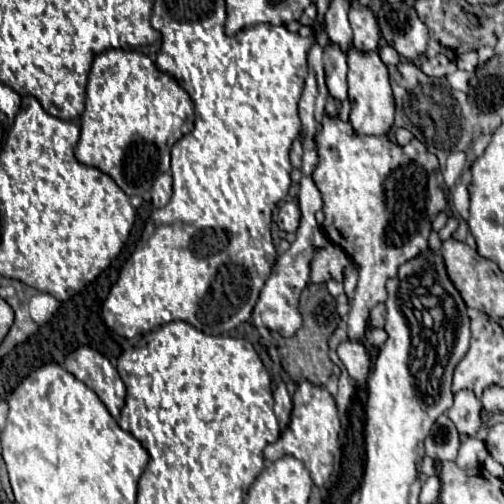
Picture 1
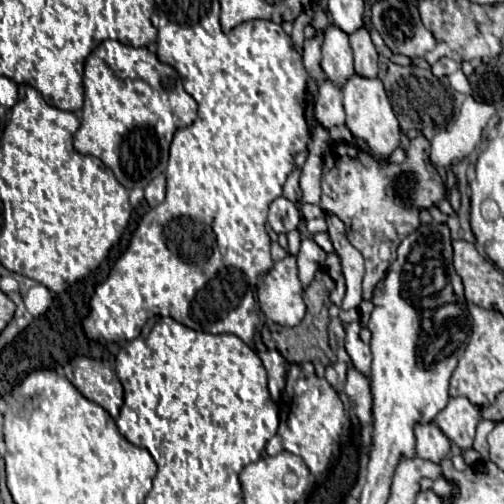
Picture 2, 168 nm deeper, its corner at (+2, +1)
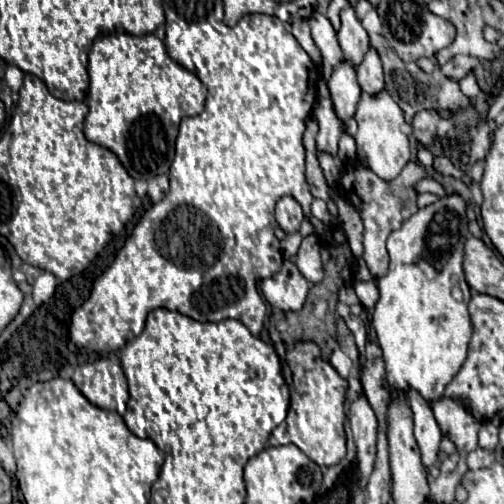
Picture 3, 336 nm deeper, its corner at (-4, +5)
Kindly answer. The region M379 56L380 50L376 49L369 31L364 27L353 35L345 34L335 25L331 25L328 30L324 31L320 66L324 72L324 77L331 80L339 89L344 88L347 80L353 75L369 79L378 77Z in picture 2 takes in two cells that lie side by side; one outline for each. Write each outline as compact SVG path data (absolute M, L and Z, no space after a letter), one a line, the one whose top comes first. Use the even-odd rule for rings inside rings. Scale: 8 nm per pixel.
M335 25L324 31L320 66L324 77L339 89L344 88L347 80L355 75L349 35Z
M362 27L353 35L349 35L349 41L353 52L355 75L369 79L378 77L380 50L374 46L369 31Z

